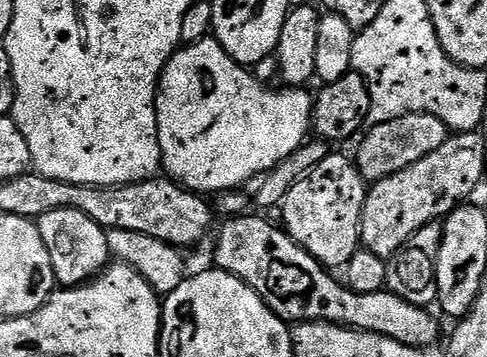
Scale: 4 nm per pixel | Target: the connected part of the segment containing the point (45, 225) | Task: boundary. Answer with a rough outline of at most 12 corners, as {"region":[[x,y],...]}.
{"region":[[72,208],[38,219],[57,284],[79,287],[110,263],[110,235]]}

